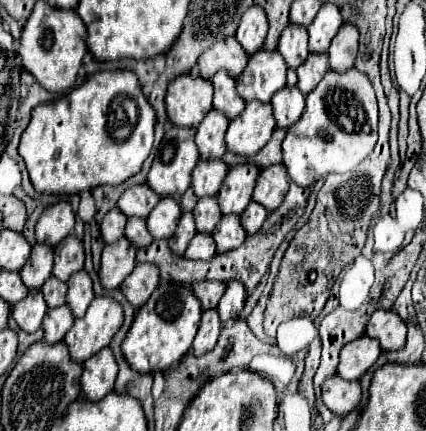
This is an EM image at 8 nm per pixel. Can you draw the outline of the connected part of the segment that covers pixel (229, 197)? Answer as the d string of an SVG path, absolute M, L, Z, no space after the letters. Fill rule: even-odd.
M243 163L229 169L217 195L223 215L241 215L245 211L245 207L251 203L257 175L259 167L253 163Z

